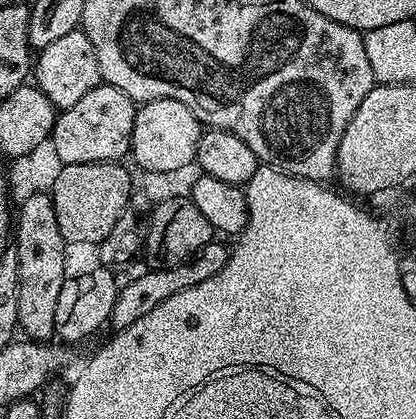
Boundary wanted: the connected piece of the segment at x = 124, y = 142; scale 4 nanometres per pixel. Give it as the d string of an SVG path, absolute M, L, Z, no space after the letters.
M104 82L91 89L75 106L64 109L53 124L51 139L62 165L117 162L130 155L133 146L133 123L138 105L115 86Z

